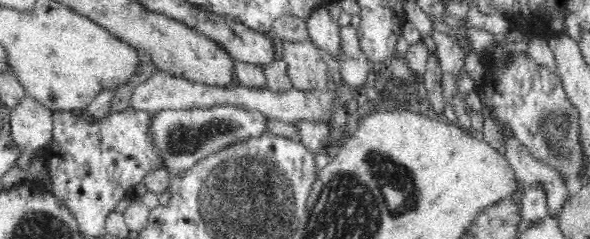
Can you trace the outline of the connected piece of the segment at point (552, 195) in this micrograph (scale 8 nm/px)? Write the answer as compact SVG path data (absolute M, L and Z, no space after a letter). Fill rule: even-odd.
M508 132L505 135L507 135L507 144L504 145L503 152L511 163L520 185L541 189L546 198L549 215L556 218L561 207L568 201L571 190L567 189L565 183L560 180L558 173L548 165L534 160Z

